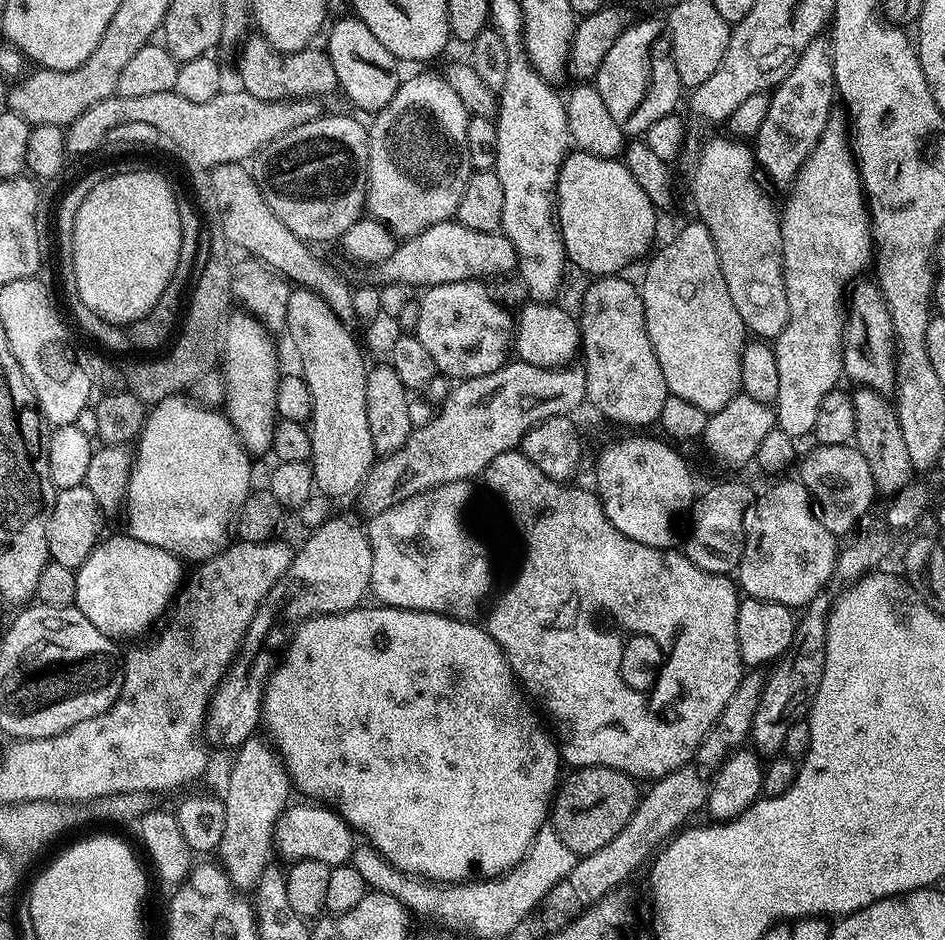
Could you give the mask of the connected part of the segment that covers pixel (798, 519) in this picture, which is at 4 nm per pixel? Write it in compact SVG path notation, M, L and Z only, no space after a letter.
M796 478L780 480L770 485L761 496L759 493L744 511L744 553L738 569L738 584L751 599L778 602L787 608L800 610L829 587L837 555L837 537L826 530L814 511L814 501L808 495L806 486Z

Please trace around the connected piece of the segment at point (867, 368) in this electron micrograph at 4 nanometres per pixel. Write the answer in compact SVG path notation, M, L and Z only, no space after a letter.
M860 278L851 285L850 291L846 296L847 311L844 313L844 376L847 379L858 380L856 381L859 385L867 388L874 388L877 390L892 390L896 386L896 341L892 338L892 319L890 318L890 310L888 309L888 303L886 298L882 294L880 285L876 283L875 279Z

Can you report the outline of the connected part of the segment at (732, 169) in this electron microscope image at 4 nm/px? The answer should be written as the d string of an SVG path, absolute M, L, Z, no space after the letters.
M723 139L710 141L696 164L696 174L692 178L692 204L698 212L697 219L710 230L730 300L734 303L738 316L742 318L745 329L759 339L775 340L789 321L780 216L772 206L771 198L760 189L760 184L756 181L758 165L753 149L747 143Z

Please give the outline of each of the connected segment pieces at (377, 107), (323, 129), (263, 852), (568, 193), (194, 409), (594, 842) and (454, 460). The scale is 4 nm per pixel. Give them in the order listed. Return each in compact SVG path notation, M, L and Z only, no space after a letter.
M344 14L333 19L331 24L327 29L326 51L334 66L339 91L344 91L349 100L364 112L375 114L382 111L392 101L402 83L401 61L390 54L390 50L386 50L386 46L382 46L374 34L370 34L370 26L366 26L366 22L362 22L359 16Z
M322 114L298 130L282 134L256 153L250 171L257 182L261 196L269 203L270 210L299 240L339 241L341 236L362 219L368 202L368 130L352 116L328 116Z
M251 738L235 749L236 761L228 772L228 785L222 791L226 830L222 833L218 856L233 883L242 890L255 886L273 863L276 824L290 804L290 777L284 758L265 740Z
M569 151L558 174L554 211L565 257L571 267L573 264L589 272L589 277L623 273L627 264L634 263L639 256L647 257L653 247L658 209L619 159L607 160L589 152Z
M184 394L166 397L151 405L144 428L134 444L131 478L125 500L128 516L128 534L166 550L171 556L187 562L203 562L224 551L233 531L236 515L242 510L246 498L253 492L252 460L247 448L240 442L236 428L223 411L205 408Z
M582 768L571 775L557 787L550 812L558 834L562 834L562 842L566 842L577 857L589 856L622 834L642 792L636 789L637 781L633 777L613 768Z
M519 358L505 362L501 368L494 370L494 374L482 374L478 378L461 380L457 387L448 396L448 401L440 408L436 420L415 429L410 436L403 451L393 456L377 459L371 472L359 489L360 504L368 511L369 517L374 517L379 512L401 504L422 494L431 492L433 488L441 488L455 480L471 481L472 476L479 477L490 466L494 458L503 452L519 449L520 439L525 432L529 432L538 422L551 416L566 416L575 413L575 408L588 399L586 390L586 373L579 363L572 362L559 368L543 368L530 366L525 360Z

